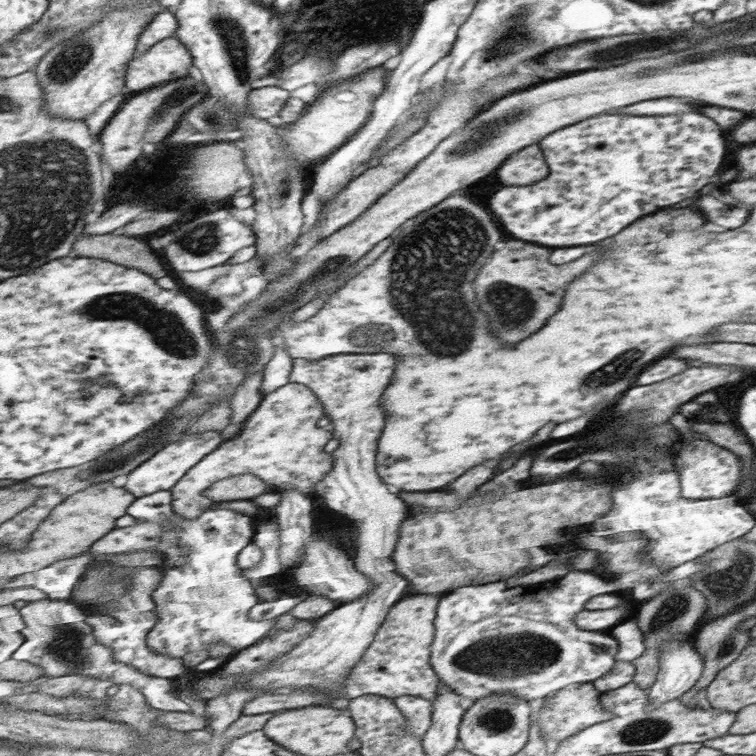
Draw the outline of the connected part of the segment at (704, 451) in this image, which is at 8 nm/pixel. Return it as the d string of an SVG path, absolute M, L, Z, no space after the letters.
M676 414L676 430L680 432L682 442L676 444L674 450L678 456L676 462L680 462L679 478L681 485L684 484L682 486L683 497L704 500L704 498L718 498L734 494L744 478L741 458L706 438L700 440L696 432L690 432L690 420L695 419Z

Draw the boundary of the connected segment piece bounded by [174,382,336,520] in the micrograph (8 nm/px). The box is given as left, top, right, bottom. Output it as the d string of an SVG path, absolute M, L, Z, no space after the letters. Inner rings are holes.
M288 383L276 392L268 394L262 401L252 418L246 421L241 434L231 440L225 440L224 446L212 452L196 470L192 470L190 480L184 478L180 486L176 486L176 512L183 517L196 520L208 510L208 500L204 490L212 484L232 478L236 474L258 474L262 480L276 486L298 487L304 492L316 489L324 476L332 472L336 458L332 452L325 452L326 444L334 438L334 430L329 426L318 426L320 418L326 415L326 408L318 394L309 386L300 383Z

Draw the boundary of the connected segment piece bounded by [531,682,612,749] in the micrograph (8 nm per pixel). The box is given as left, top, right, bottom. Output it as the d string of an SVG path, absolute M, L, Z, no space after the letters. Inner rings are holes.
M592 682L583 683L578 688L571 690L560 689L559 694L544 702L542 708L535 716L531 715L531 724L538 726L547 744L553 749L563 744L568 737L582 731L582 729L612 717L610 712L603 710L602 704L600 704L601 696L602 693L598 692Z

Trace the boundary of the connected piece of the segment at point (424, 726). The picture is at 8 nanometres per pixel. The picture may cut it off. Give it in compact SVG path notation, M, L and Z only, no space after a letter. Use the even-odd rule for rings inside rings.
M416 696L399 697L393 700L393 704L406 717L406 729L414 735L426 736L426 732L434 724L433 702L426 698Z

